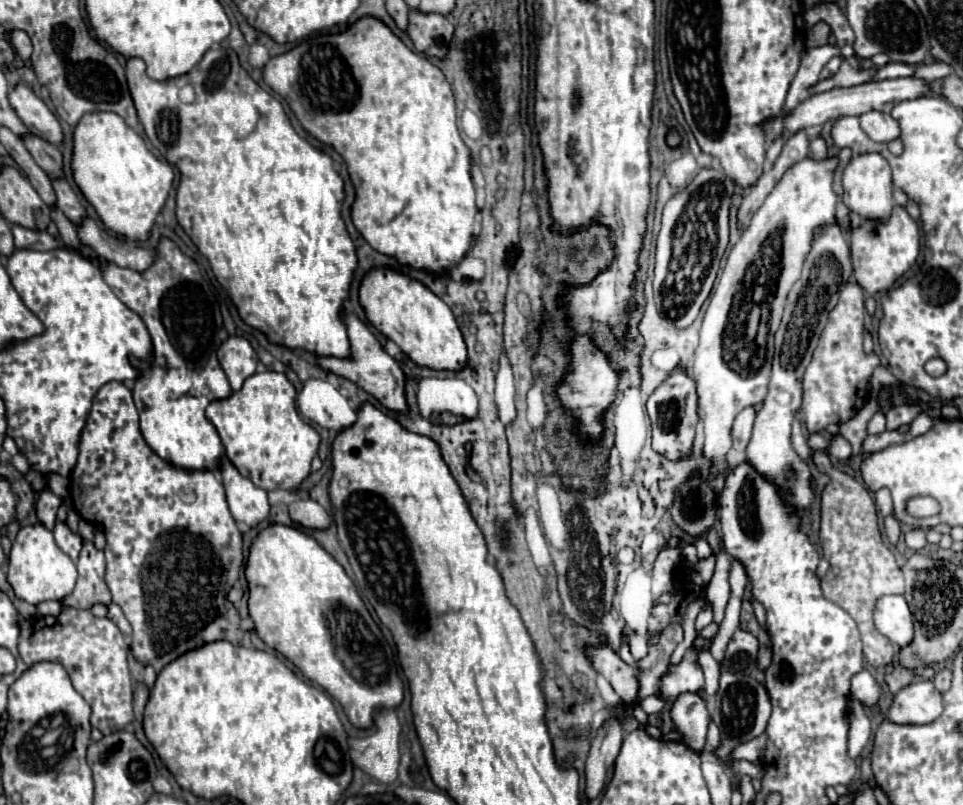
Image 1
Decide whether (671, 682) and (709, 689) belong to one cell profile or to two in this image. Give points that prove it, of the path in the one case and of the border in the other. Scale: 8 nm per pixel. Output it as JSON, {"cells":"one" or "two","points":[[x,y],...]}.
{"cells":"two","points":[[700,692],[705,684],[704,671],[702,666],[700,666],[699,661],[700,654],[703,652],[703,646]]}

